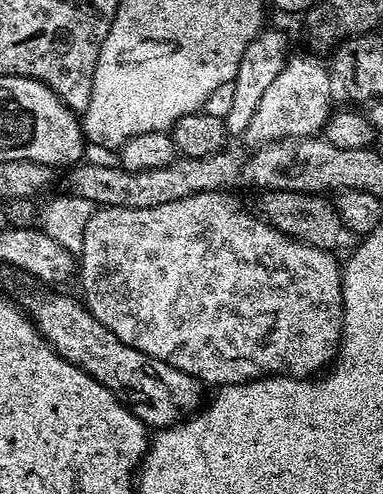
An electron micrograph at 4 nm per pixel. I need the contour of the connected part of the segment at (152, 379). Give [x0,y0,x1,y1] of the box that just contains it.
[17,290,205,430]

